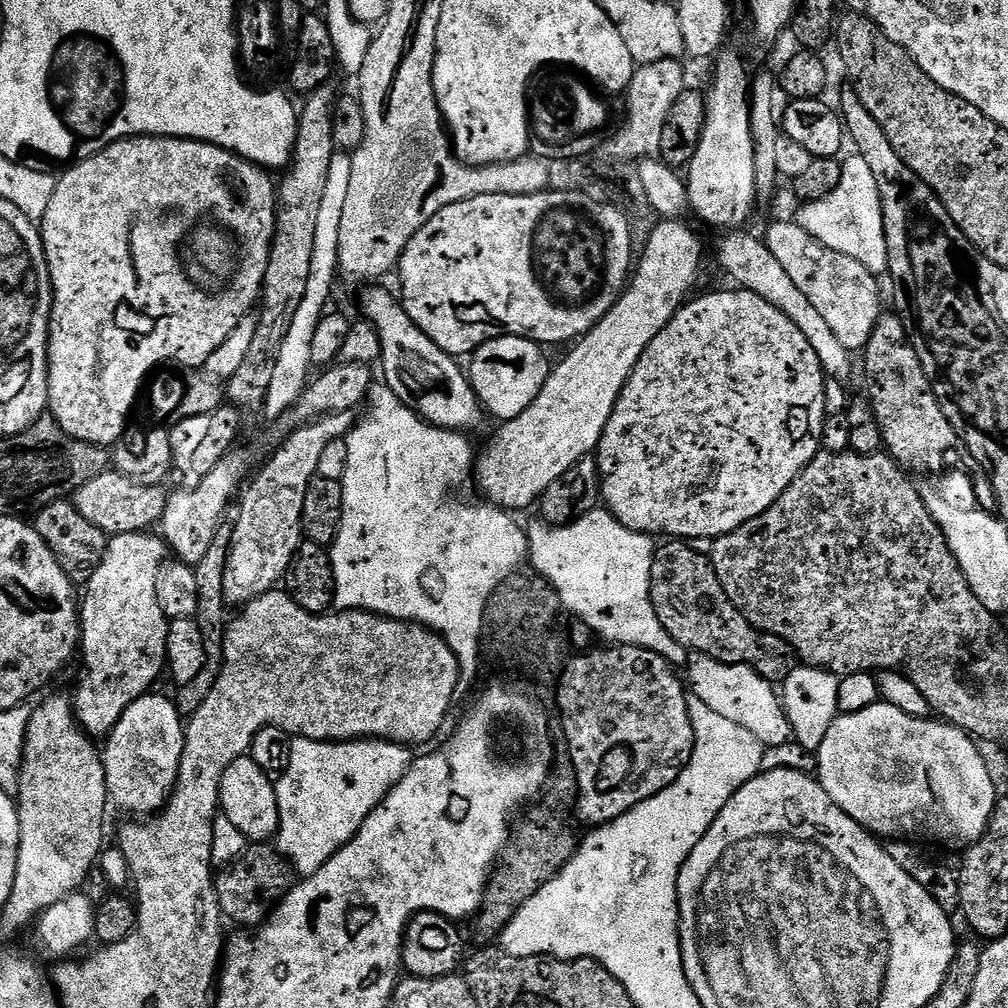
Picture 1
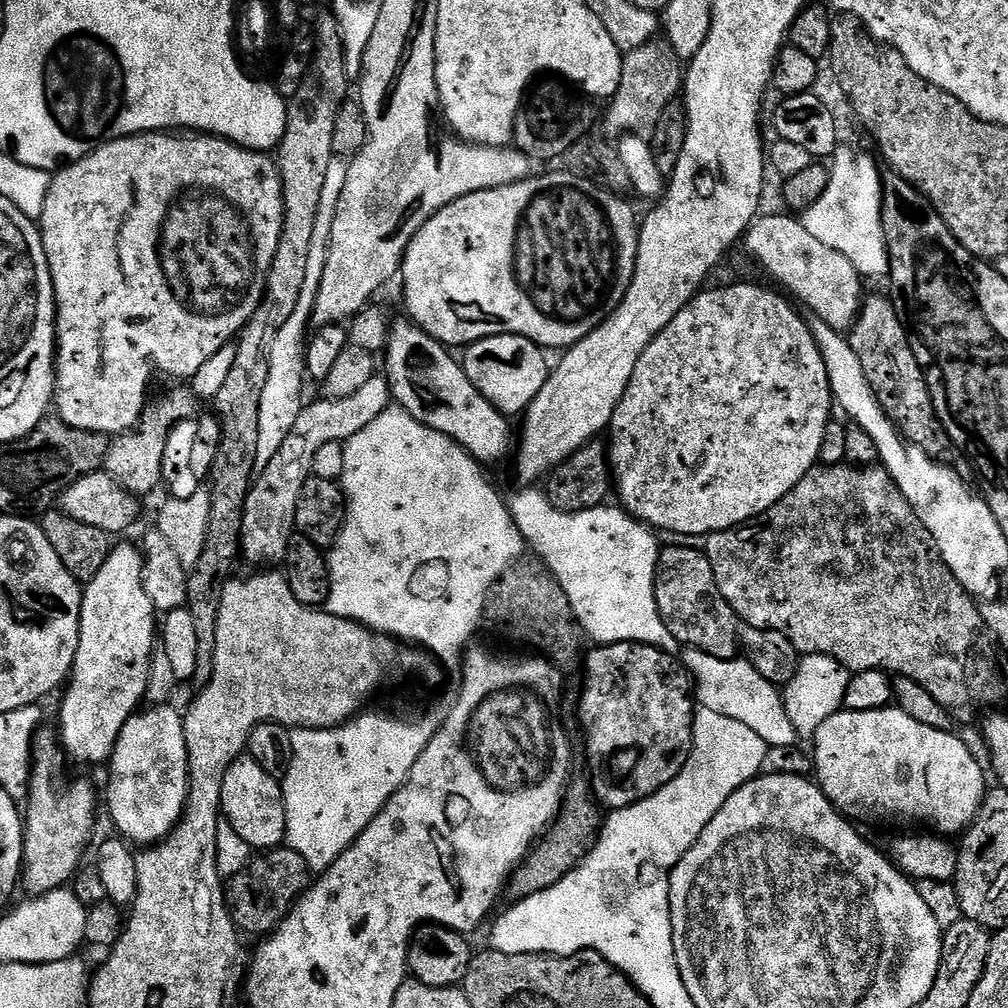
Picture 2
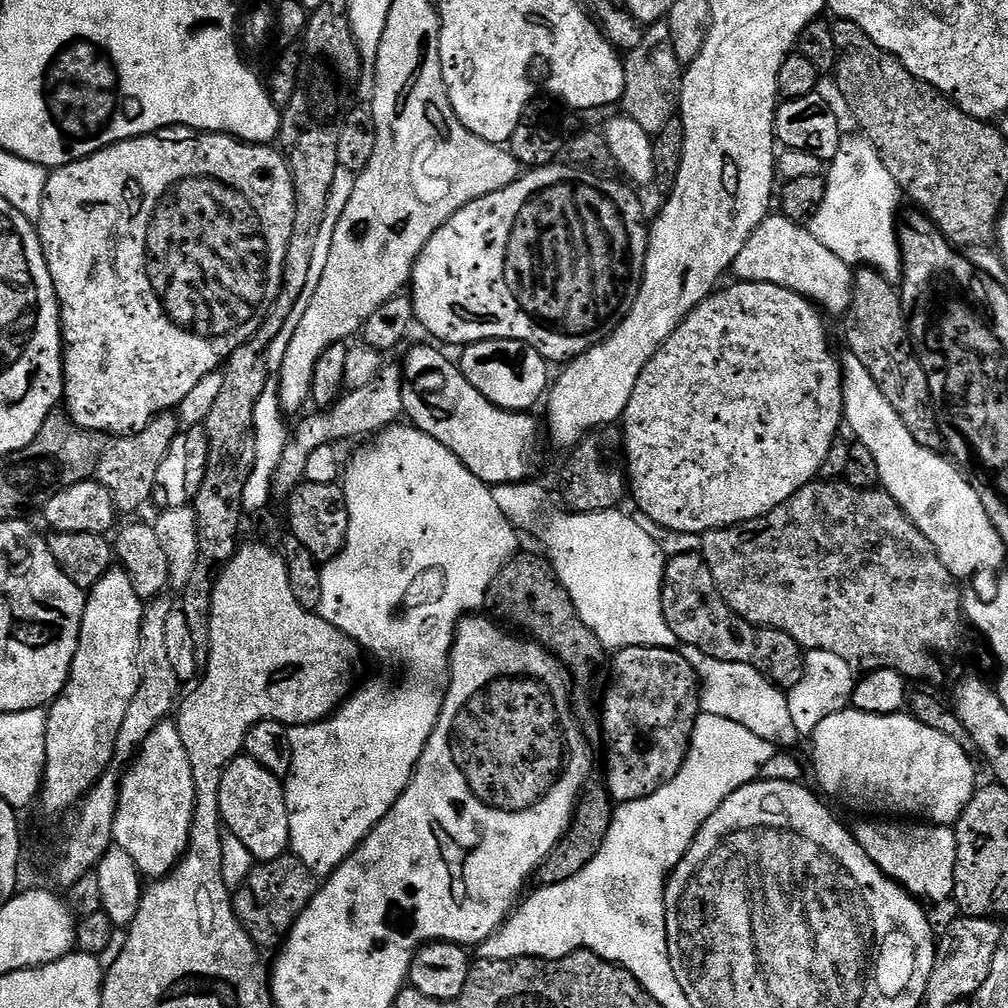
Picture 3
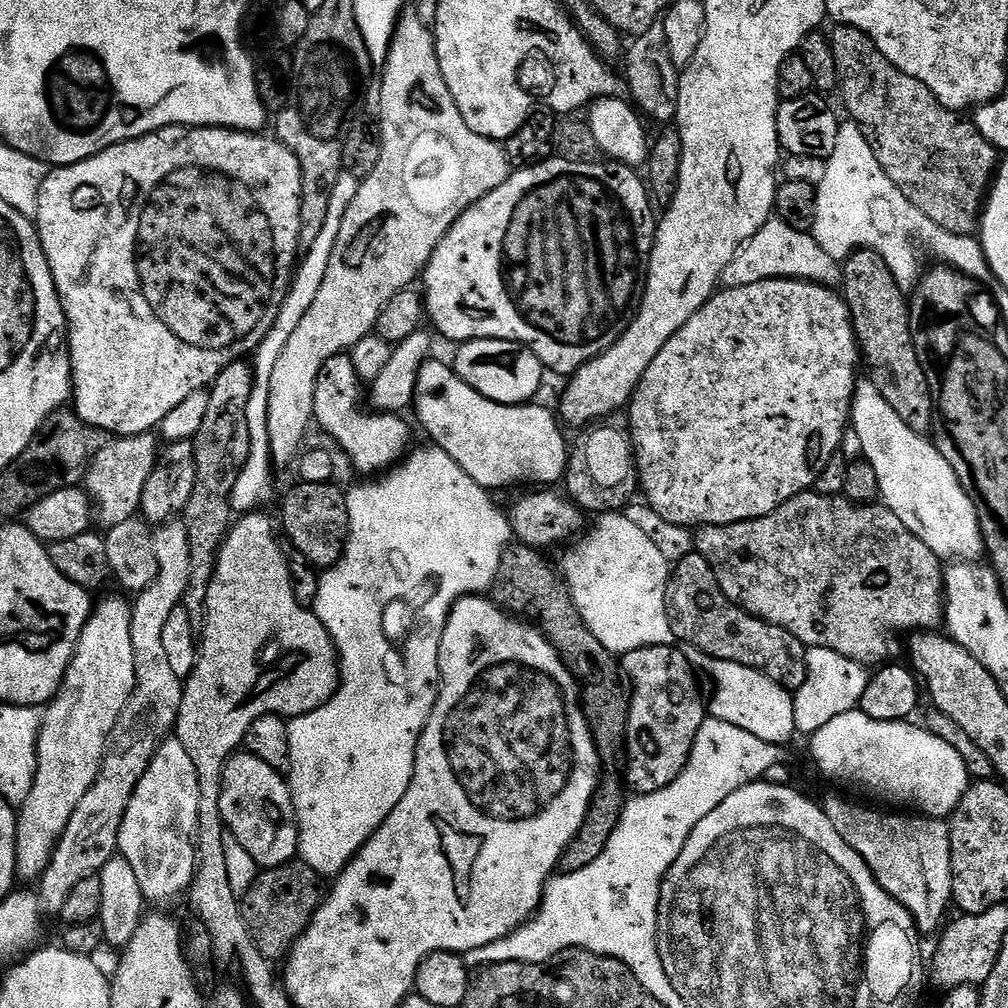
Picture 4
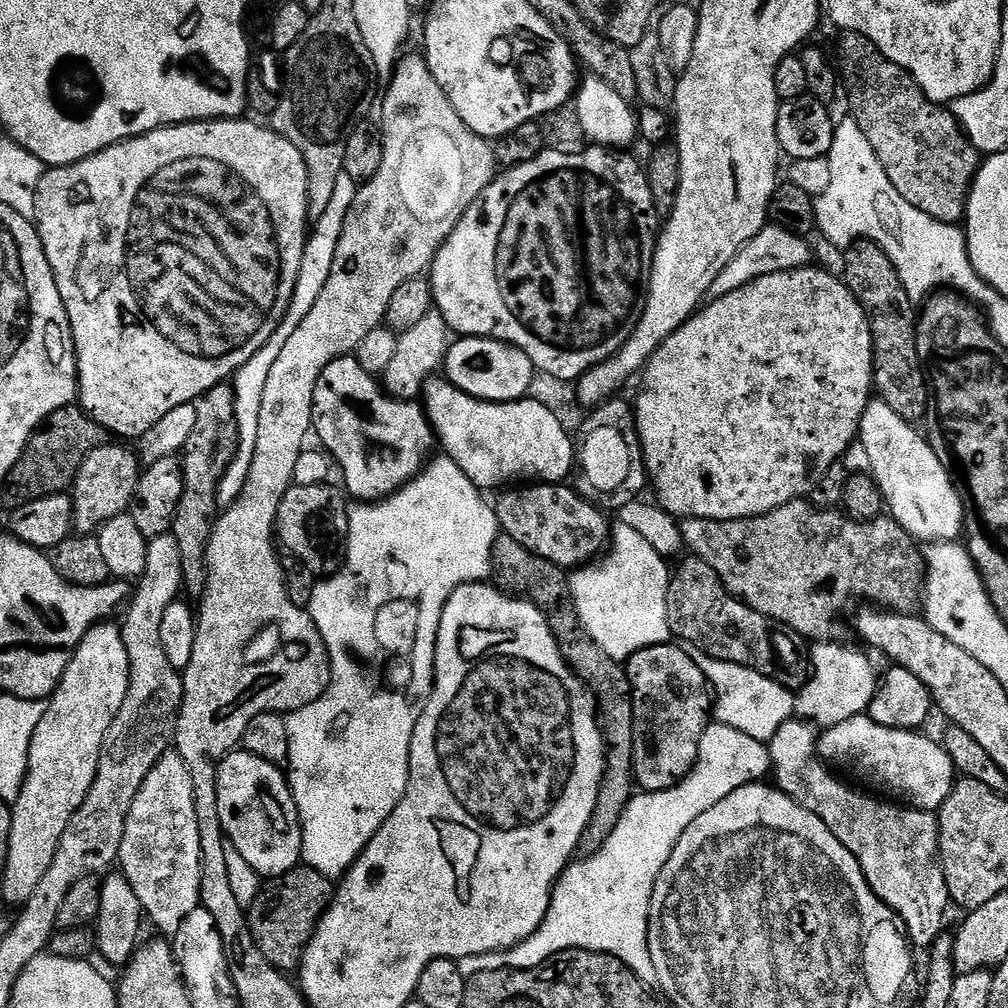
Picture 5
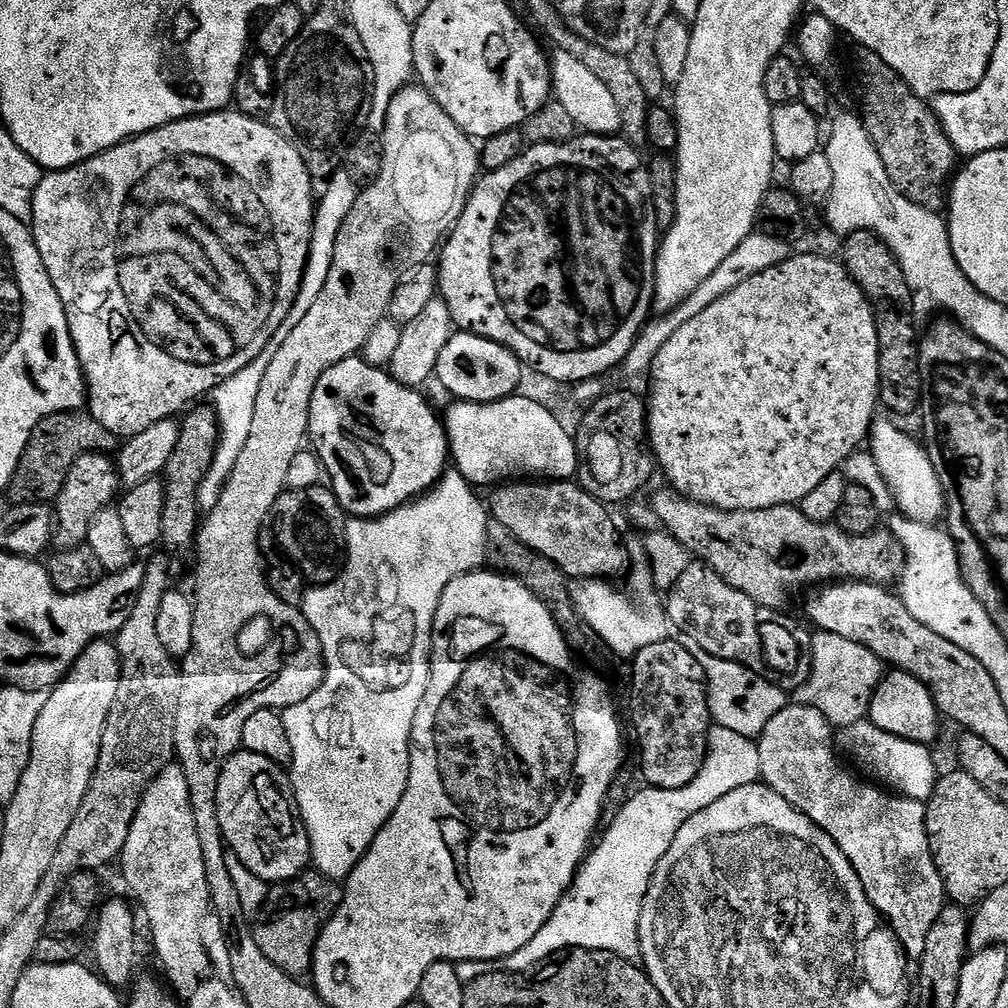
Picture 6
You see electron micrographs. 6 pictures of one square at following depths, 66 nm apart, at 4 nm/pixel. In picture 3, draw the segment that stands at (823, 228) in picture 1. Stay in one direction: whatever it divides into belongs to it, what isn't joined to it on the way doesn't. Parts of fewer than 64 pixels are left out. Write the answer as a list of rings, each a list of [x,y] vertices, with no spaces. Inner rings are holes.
[[[845,135],[841,139],[838,154],[830,161],[829,168],[832,169],[829,172],[827,169],[826,172],[827,203],[848,203],[848,208],[852,211],[852,220],[837,226],[836,232],[840,236],[825,235],[823,242],[830,246],[830,250],[834,250],[834,254],[838,254],[838,258],[842,258],[842,262],[853,266],[877,268],[890,283],[899,285],[904,275],[904,263],[900,257],[900,243],[896,237],[896,221],[901,211],[902,193],[894,178],[890,178],[890,170],[886,170],[880,151],[863,135],[855,135]]]

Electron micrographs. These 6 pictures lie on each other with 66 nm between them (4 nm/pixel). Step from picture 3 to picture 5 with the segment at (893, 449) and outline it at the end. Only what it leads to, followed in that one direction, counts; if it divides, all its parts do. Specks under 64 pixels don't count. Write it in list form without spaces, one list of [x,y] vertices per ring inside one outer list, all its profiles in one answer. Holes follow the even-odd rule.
[[[869,400],[862,414],[858,441],[870,457],[870,475],[880,487],[891,519],[896,520],[917,542],[956,542],[964,531],[964,504],[952,480],[927,439],[915,432],[886,402]]]

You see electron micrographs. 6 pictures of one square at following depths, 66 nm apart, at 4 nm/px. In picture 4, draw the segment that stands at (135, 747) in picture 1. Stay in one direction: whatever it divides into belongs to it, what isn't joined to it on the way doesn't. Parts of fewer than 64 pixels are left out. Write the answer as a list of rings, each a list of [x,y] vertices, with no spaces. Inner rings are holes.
[[[175,738],[164,740],[160,744],[160,749],[154,754],[154,758],[150,762],[150,766],[146,770],[146,774],[142,774],[142,778],[138,782],[138,786],[134,790],[134,794],[130,798],[130,806],[126,806],[126,814],[122,818],[122,826],[118,834],[118,852],[124,857],[125,862],[130,866],[130,870],[134,874],[134,878],[138,882],[138,886],[142,890],[145,901],[149,905],[152,904],[172,904],[180,895],[187,893],[192,887],[192,880],[196,876],[198,867],[198,837],[200,835],[200,776],[196,773],[194,762],[190,762],[190,754],[186,754],[186,746],[182,746],[182,742]]]

